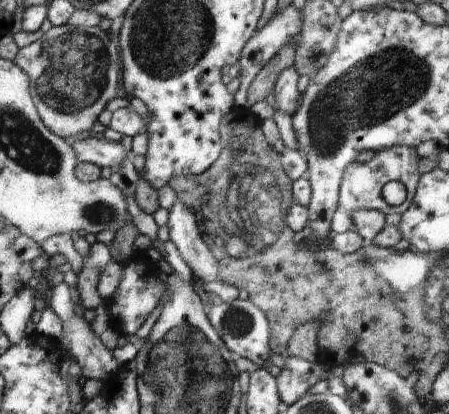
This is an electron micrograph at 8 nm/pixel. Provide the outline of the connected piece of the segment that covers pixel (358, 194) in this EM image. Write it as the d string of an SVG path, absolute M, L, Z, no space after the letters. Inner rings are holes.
M394 146L376 153L369 163L359 163L358 161L347 167L345 176L342 178L341 192L339 193L338 206L349 213L360 210L376 210L386 214L403 214L407 212L415 197L415 187L419 180L417 173L417 153L415 148L404 146ZM389 181L399 181L407 189L407 199L401 207L387 205L382 197L382 190Z

